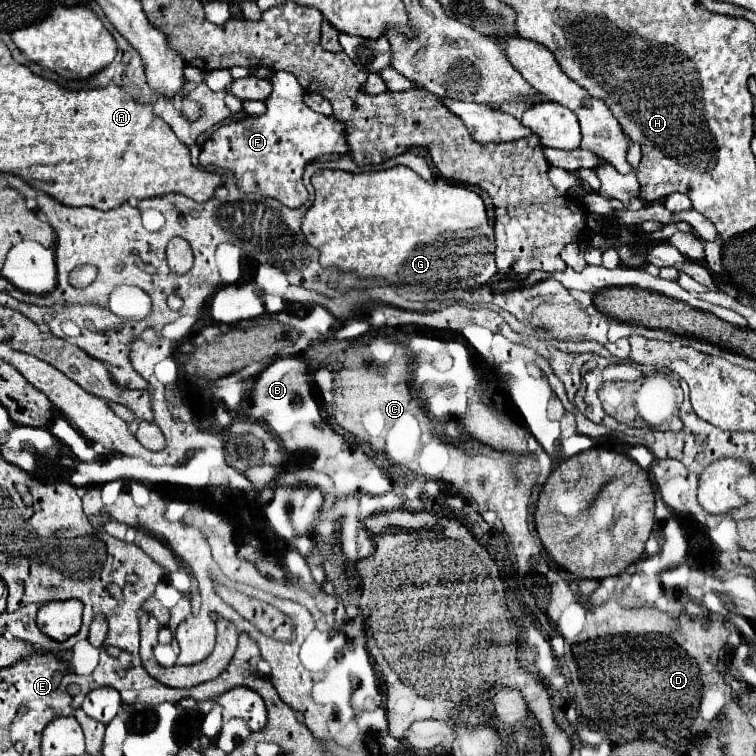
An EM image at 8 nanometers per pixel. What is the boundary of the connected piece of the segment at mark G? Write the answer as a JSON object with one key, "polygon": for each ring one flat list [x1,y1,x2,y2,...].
{"polygon":[[397,165,391,169,383,169,383,171,367,171,367,173,347,173,347,171,339,171,339,169,323,169,317,171,311,177,311,183,315,187,315,201,313,205,307,209,301,229,307,237,307,241,319,249,319,263,321,267,339,267,345,273,355,273,359,277,375,277,375,279,387,279,387,281,397,281,401,285,405,285,405,289,419,293,419,291,449,291,449,289,475,289,481,285,489,283,489,277,493,277,493,273,497,271,495,267,495,237,493,237,493,229,489,227,487,215,485,215,485,205,481,201,481,197,463,187,463,185,453,185,447,183,443,179,437,181,425,181,421,179,415,171,411,171,409,167]]}

